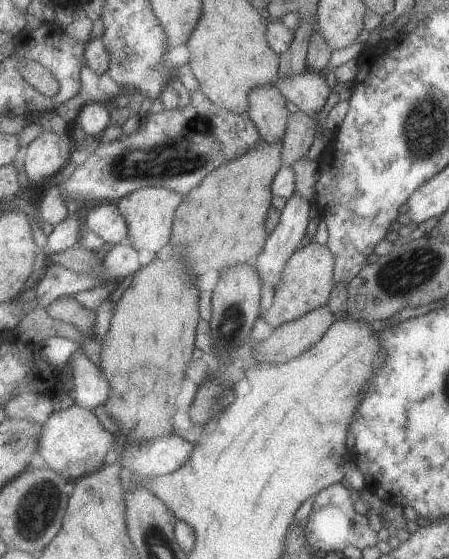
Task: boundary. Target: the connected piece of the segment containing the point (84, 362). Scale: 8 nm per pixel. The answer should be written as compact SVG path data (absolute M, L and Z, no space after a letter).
M82 349L70 357L68 364L73 366L76 380L77 392L73 394L76 403L93 411L99 406L107 405L114 388L101 367L97 366Z

